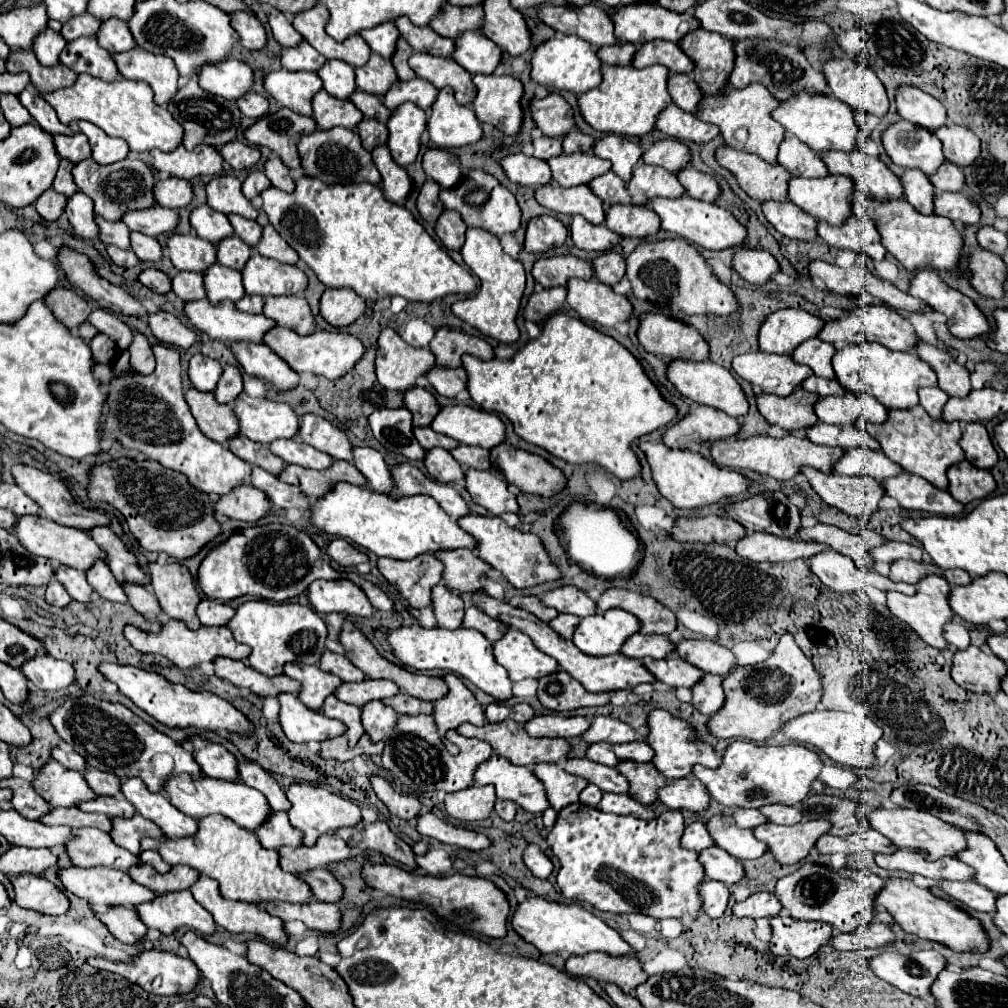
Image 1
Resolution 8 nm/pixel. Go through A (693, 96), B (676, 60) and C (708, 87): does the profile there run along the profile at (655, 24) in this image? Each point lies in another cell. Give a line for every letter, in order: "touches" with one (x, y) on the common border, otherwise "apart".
A: apart
B: touches (658, 40)
C: touches (688, 33)

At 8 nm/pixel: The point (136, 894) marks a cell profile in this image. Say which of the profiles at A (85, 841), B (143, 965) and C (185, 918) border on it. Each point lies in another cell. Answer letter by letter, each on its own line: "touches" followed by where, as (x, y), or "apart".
A: touches (100, 866)
B: apart
C: touches (147, 902)

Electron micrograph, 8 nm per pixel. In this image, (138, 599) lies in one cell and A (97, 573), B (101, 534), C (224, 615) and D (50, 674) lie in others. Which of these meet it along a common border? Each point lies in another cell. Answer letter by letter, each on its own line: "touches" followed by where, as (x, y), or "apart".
A: touches (124, 592)
B: touches (132, 581)
C: apart
D: apart

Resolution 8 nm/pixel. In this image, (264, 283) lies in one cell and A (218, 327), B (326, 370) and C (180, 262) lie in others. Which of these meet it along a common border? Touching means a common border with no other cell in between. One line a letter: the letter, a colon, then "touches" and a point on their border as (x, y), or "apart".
A: apart
B: apart
C: apart

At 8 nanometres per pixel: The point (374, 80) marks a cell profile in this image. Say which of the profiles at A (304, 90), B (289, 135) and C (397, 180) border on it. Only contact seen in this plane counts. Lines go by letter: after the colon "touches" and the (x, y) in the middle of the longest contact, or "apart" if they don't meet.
A: apart
B: apart
C: apart

